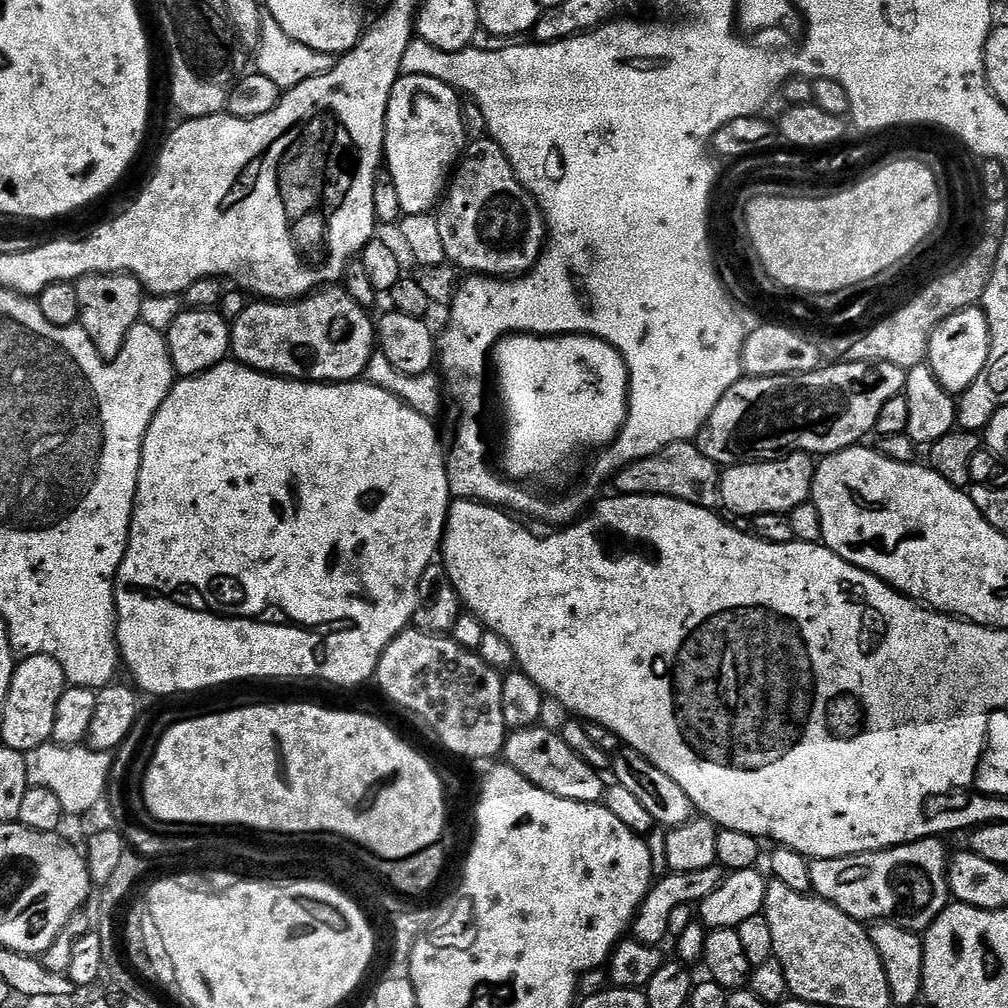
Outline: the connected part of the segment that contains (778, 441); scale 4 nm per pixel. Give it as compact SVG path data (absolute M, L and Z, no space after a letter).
M848 360L844 364L821 366L813 372L795 372L785 376L744 376L714 406L714 414L694 441L698 450L717 466L759 462L781 454L806 452L823 458L834 452L857 447L863 436L873 435L879 414L886 402L904 390L905 369L890 362L877 360Z

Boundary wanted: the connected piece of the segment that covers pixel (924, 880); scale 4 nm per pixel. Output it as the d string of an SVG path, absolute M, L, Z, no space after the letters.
M929 838L927 840L915 840L909 844L903 844L897 848L883 848L881 852L863 852L857 856L839 856L838 858L830 858L829 860L812 860L808 865L810 870L810 882L812 883L812 892L821 896L822 899L828 900L834 906L838 906L838 910L842 910L850 918L861 922L888 922L896 921L909 928L917 934L923 933L938 918L938 914L942 914L942 910L948 907L950 903L950 893L948 891L948 865L950 863L950 852L944 849L945 841L940 838Z

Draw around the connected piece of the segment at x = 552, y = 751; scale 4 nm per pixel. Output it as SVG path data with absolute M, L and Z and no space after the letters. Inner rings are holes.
M539 726L515 729L505 739L502 754L509 767L518 770L527 780L547 793L587 804L599 803L604 797L606 782L603 775L578 758L557 732Z

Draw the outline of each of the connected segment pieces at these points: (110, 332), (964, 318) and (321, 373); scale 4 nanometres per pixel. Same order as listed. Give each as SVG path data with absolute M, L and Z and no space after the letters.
M101 272L99 276L84 276L75 281L78 294L79 327L86 330L90 342L98 350L103 360L113 361L118 358L126 338L134 325L141 323L140 311L144 308L146 293L136 276Z
M983 307L963 308L950 318L938 322L938 326L928 339L928 358L926 363L934 370L934 376L942 386L953 394L965 392L982 374L982 366L986 366L986 358L990 354L990 326Z
M332 286L325 287L323 290L317 290L301 299L291 302L252 302L245 312L239 318L231 321L230 331L232 334L232 343L230 352L239 363L248 368L257 368L260 372L270 372L277 376L282 376L290 380L306 380L309 382L319 382L322 384L331 384L333 382L356 382L365 375L368 368L368 362L372 353L378 344L378 332L374 327L374 320L371 320L369 309L364 308L354 298L350 298L348 293L343 290L337 290Z

